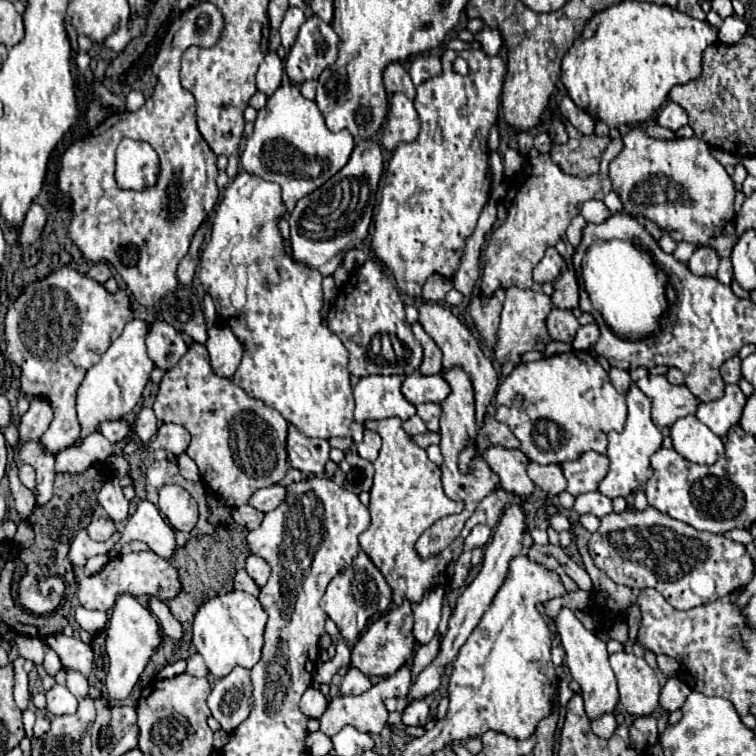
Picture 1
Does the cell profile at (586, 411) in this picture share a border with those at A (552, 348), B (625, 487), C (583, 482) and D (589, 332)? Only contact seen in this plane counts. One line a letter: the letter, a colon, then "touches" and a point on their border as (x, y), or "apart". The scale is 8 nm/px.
A: touches (558, 353)
B: touches (623, 426)
C: touches (582, 454)
D: touches (580, 350)

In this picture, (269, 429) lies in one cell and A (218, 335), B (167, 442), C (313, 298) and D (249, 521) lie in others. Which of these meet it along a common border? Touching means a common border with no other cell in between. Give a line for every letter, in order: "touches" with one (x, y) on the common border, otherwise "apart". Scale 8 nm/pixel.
A: touches (211, 364)
B: touches (184, 428)
C: touches (260, 400)
D: touches (240, 506)

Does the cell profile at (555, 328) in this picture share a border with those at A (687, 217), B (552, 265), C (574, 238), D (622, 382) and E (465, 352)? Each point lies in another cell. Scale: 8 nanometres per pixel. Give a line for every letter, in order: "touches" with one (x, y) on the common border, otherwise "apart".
A: apart
B: apart
C: apart
D: apart
E: apart

